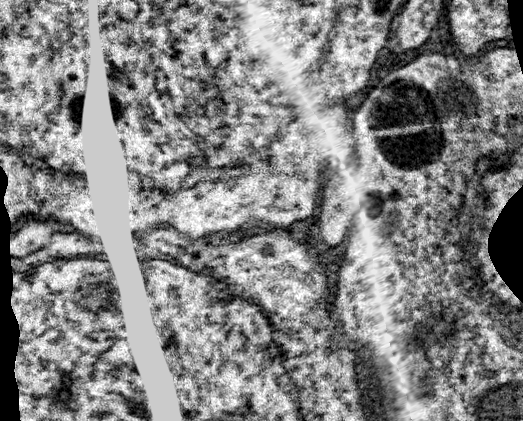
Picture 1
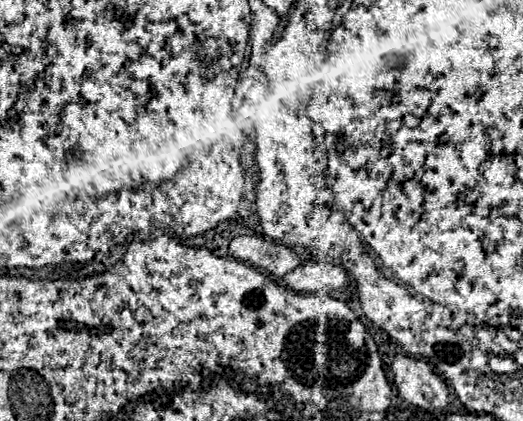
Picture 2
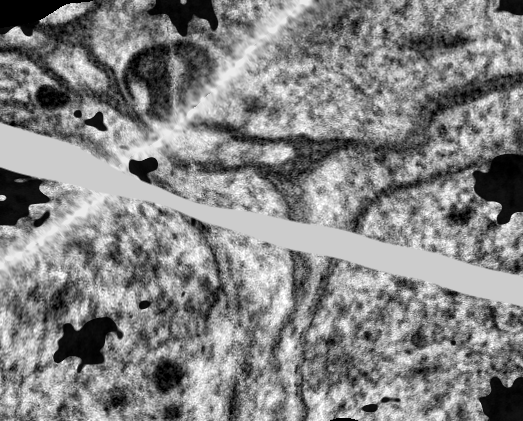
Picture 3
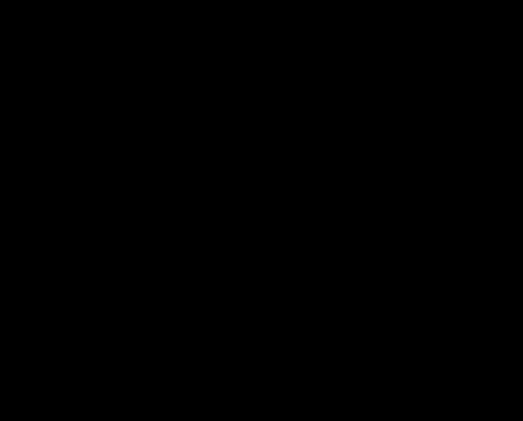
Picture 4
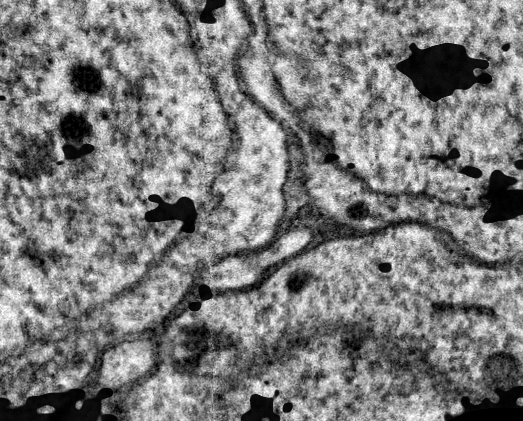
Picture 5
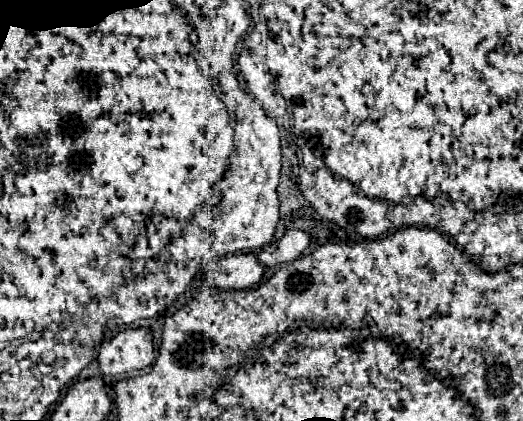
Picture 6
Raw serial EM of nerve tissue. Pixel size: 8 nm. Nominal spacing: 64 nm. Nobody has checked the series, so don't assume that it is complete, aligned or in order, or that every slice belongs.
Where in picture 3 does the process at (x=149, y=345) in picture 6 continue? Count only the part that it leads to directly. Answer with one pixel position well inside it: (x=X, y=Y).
(x=70, y=63)

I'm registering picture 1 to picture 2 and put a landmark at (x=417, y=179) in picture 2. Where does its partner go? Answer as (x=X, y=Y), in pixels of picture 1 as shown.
(x=217, y=71)

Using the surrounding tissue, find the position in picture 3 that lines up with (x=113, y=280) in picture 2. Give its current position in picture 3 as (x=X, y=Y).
(x=408, y=93)

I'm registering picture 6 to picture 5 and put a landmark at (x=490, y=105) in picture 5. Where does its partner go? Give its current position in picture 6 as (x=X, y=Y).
(x=494, y=108)

